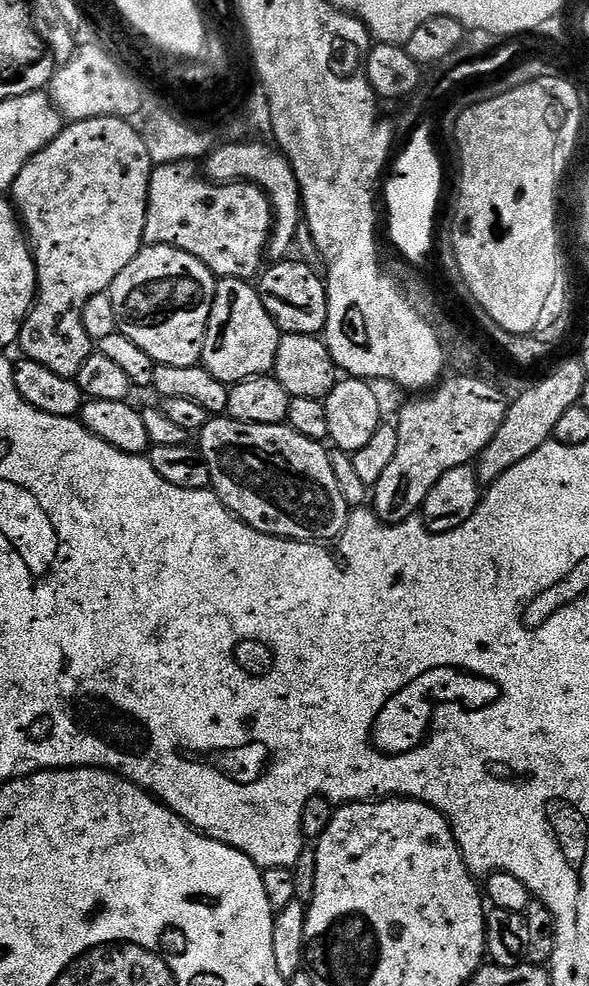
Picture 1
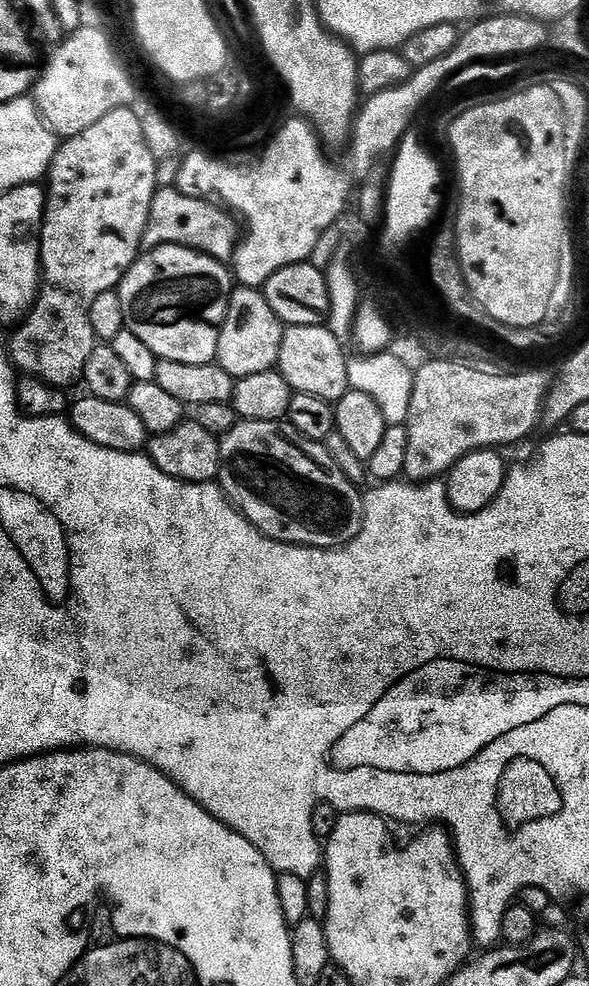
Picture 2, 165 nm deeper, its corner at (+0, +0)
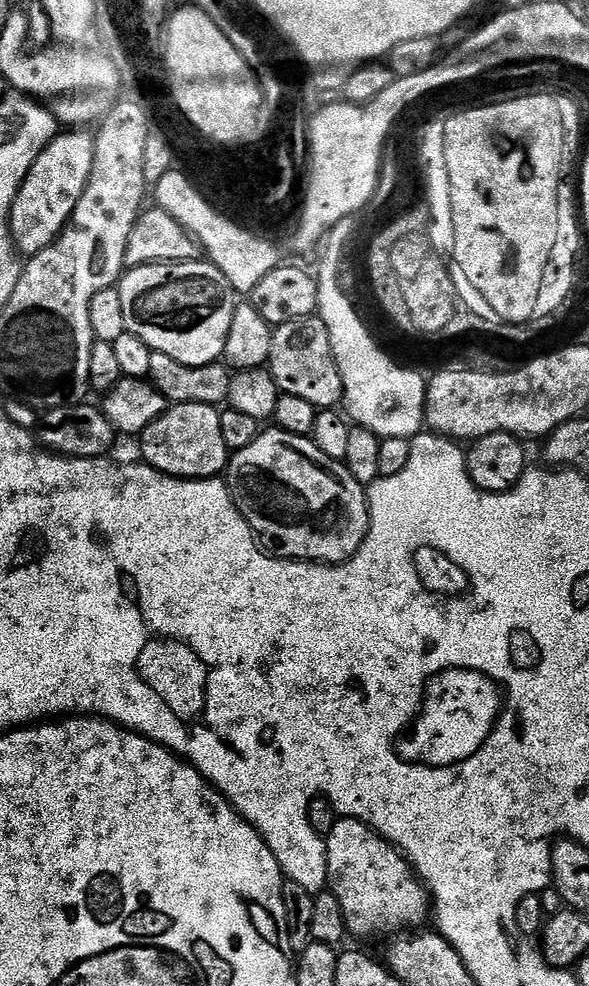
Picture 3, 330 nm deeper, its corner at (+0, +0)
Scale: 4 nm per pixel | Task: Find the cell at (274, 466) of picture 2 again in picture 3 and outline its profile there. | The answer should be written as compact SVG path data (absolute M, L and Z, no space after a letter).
M268 427L250 446L229 455L226 483L236 509L271 555L281 560L343 564L360 549L368 533L365 485L352 477L347 464L322 454L309 437Z

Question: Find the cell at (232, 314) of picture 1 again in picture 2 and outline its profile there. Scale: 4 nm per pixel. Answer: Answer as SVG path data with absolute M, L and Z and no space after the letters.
M233 287L232 297L226 310L226 318L220 327L215 363L220 364L222 370L226 370L226 374L230 374L234 378L271 372L278 364L280 342L284 337L284 330L285 325L281 324L274 312L270 310L270 306L266 302L260 288Z

